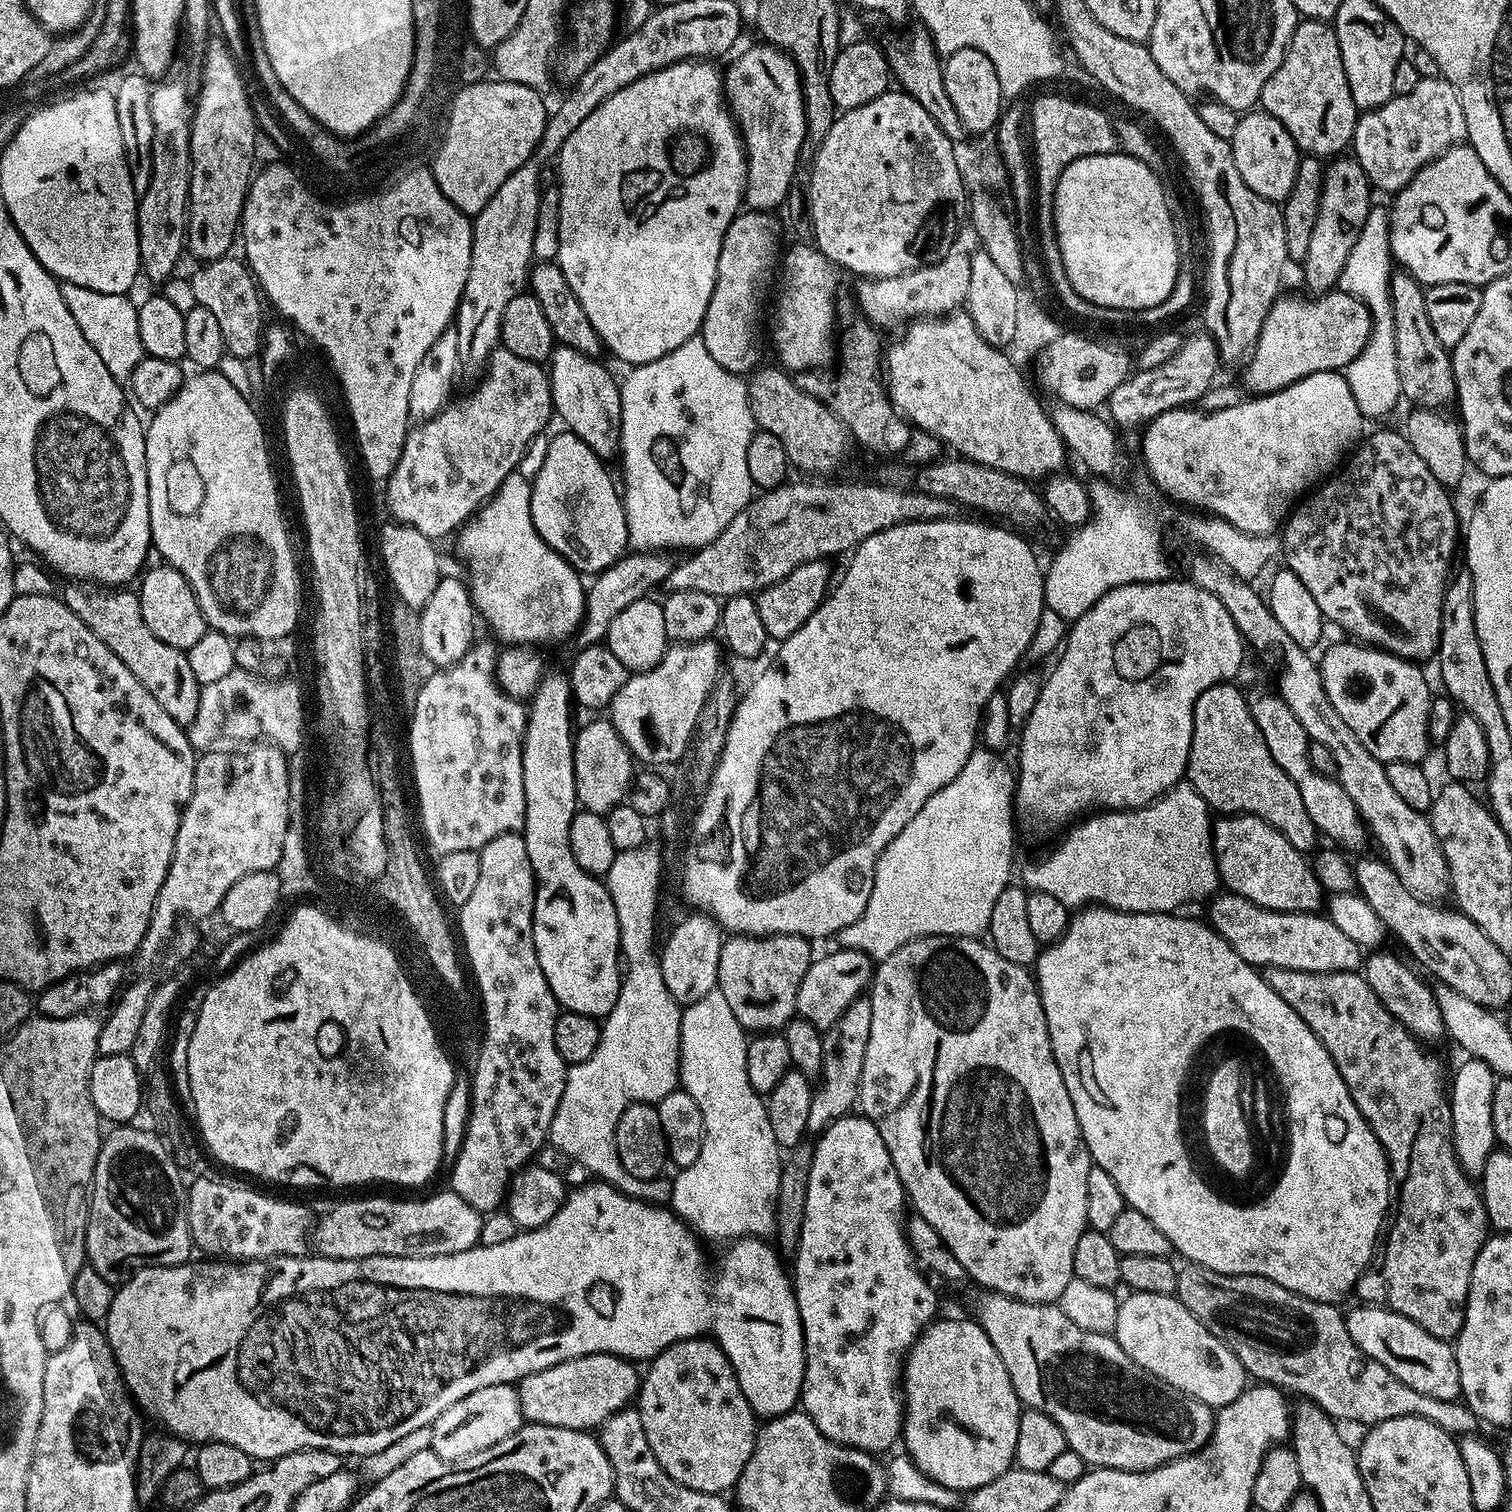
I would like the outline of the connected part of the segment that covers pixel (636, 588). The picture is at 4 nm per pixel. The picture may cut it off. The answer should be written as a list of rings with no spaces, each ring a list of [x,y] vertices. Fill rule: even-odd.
[[[664,550],[649,552],[636,552],[625,554],[616,560],[595,577],[593,584],[589,583],[584,597],[584,621],[578,629],[579,643],[584,646],[596,646],[607,637],[610,630],[610,622],[630,606],[630,602],[638,602],[649,595],[648,592],[655,584],[663,585],[674,567],[674,560],[671,560],[669,553]]]

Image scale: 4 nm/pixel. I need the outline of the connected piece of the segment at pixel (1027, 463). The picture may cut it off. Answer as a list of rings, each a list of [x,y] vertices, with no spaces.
[[[957,310],[943,317],[913,321],[900,334],[883,353],[882,372],[892,405],[913,429],[929,432],[941,445],[948,447],[949,444],[956,451],[953,453],[963,459],[1002,470],[1011,476],[1021,476],[1029,482],[1043,481],[1065,471],[1064,459],[1069,459],[1070,453],[1058,430],[1054,430],[1051,415],[1046,408],[1044,412],[1023,374],[1012,365],[1007,356],[1009,353],[990,346],[978,334],[967,311]]]

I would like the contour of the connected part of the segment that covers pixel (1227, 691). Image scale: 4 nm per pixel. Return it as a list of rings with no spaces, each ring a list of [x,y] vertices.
[[[1232,682],[1215,684],[1196,699],[1187,783],[1213,813],[1262,818],[1278,829],[1290,846],[1305,854],[1311,853],[1317,847],[1318,833],[1310,814],[1306,814],[1306,806],[1302,806],[1302,794],[1298,794],[1298,786],[1286,778],[1286,770],[1270,758],[1270,750],[1266,750],[1266,742],[1248,709],[1247,695],[1240,693],[1236,686]]]

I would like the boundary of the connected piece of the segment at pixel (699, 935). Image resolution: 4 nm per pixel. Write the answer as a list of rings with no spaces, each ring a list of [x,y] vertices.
[[[688,914],[684,921],[668,936],[668,941],[663,941],[658,952],[662,982],[666,982],[666,990],[676,999],[677,1004],[687,1006],[698,1002],[698,998],[706,998],[706,994],[717,991],[716,979],[718,978],[718,958],[722,943],[722,929],[711,916],[707,914]]]

